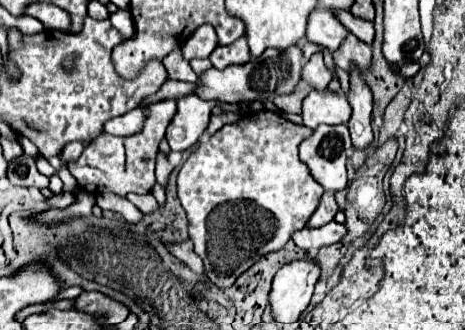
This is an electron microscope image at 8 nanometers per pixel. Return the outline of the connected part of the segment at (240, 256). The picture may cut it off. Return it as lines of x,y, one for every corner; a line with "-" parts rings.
247,113
237,123
223,125
209,141
201,143
181,167
177,175
177,195
187,213
189,239
205,263
205,277
219,289
231,287
261,255
279,251
289,241
291,231
303,229
317,209
325,189
309,175
297,155
297,145
311,133
305,125
295,125
279,113

